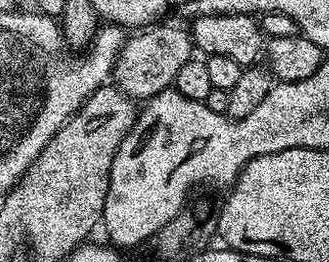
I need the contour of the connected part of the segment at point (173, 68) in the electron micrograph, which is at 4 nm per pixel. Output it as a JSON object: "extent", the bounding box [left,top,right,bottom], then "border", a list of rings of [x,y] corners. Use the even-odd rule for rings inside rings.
{"extent":[113,22,196,102],"border":[[[158,22],[135,31],[123,44],[114,63],[113,83],[135,102],[145,102],[151,96],[171,87],[180,66],[184,66],[184,62],[188,62],[195,55],[196,49],[191,33],[187,29],[185,32],[174,24],[166,23]]]}

